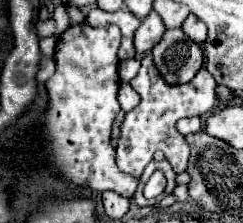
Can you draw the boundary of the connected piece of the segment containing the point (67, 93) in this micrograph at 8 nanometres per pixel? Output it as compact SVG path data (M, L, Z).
M86 23L66 29L56 45L56 73L46 81L50 107L44 117L44 153L50 155L48 163L76 185L86 185L94 191L116 191L122 197L132 197L138 179L118 171L114 149L110 145L112 121L120 111L116 93L120 87L118 77L118 27L94 29Z

